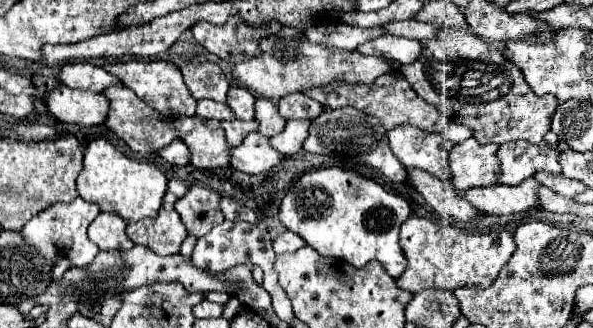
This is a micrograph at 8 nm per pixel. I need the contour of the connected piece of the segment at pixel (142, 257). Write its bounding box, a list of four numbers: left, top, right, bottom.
[122,245,236,293]

